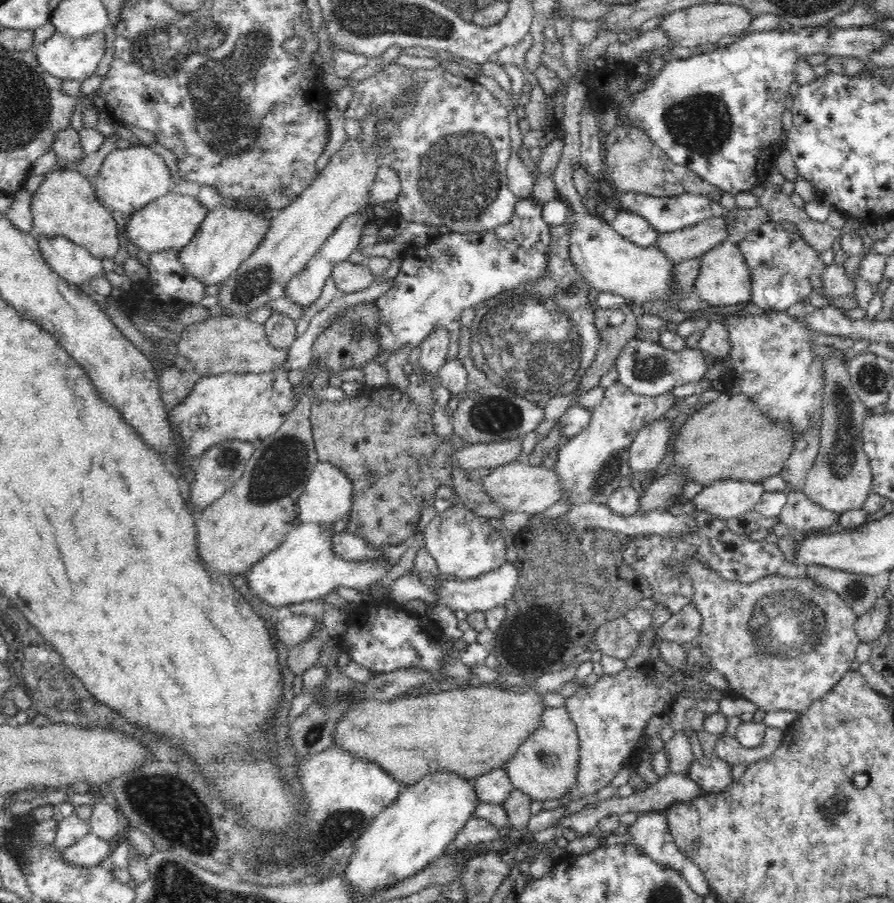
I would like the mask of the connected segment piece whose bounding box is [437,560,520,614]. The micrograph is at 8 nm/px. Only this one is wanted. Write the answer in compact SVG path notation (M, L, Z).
M508 560L498 569L492 570L474 580L447 580L442 576L442 586L438 588L437 596L442 599L443 603L453 612L463 610L467 614L472 612L489 612L505 604L513 598L513 593L516 590L517 581L520 580L520 574L517 572L513 562Z

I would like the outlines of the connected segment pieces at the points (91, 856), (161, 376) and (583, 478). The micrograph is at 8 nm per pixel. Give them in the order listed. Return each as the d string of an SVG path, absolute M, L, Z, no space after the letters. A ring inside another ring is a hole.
M89 833L76 844L62 850L62 859L71 865L93 867L100 865L100 862L112 852L115 844L116 840L106 841Z
M170 366L168 369L156 368L156 376L159 379L163 404L170 410L170 423L178 429L182 448L186 449L185 459L188 466L192 466L212 445L225 440L238 439L257 443L268 438L282 426L290 410L296 406L296 402L292 400L293 384L288 381L288 372L279 367L260 374L226 372L213 377L202 377L188 367L180 371L178 367Z
M619 382L610 385L601 403L593 410L590 424L582 432L564 440L553 452L553 467L566 491L569 505L605 504L612 492L620 486L620 480L632 473L628 465L628 448L638 431L657 421L677 402L678 398L670 393L651 397L637 395Z

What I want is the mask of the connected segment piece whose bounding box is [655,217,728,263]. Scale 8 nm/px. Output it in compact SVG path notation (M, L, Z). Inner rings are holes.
M710 218L674 232L658 233L655 246L676 263L699 258L728 238L724 218Z

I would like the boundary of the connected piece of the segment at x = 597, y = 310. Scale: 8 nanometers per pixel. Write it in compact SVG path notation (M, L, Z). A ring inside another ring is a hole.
M590 288L590 290L588 290L588 303L590 303L592 311L594 312L594 324L596 324L596 328L598 328L599 331L598 333L600 333L601 336L601 346L594 362L591 364L591 367L584 372L584 376L582 376L580 382L576 384L576 388L572 390L571 398L574 402L572 402L570 407L572 405L578 405L580 398L588 392L588 390L592 390L594 386L599 385L600 378L602 378L602 376L604 376L604 374L612 368L617 356L622 351L622 348L627 344L628 340L636 336L636 316L631 311L628 302L623 307L603 310L598 306L594 306L596 305L595 302L599 293L600 292L594 290L594 288ZM573 394L575 394L574 397L572 397Z

